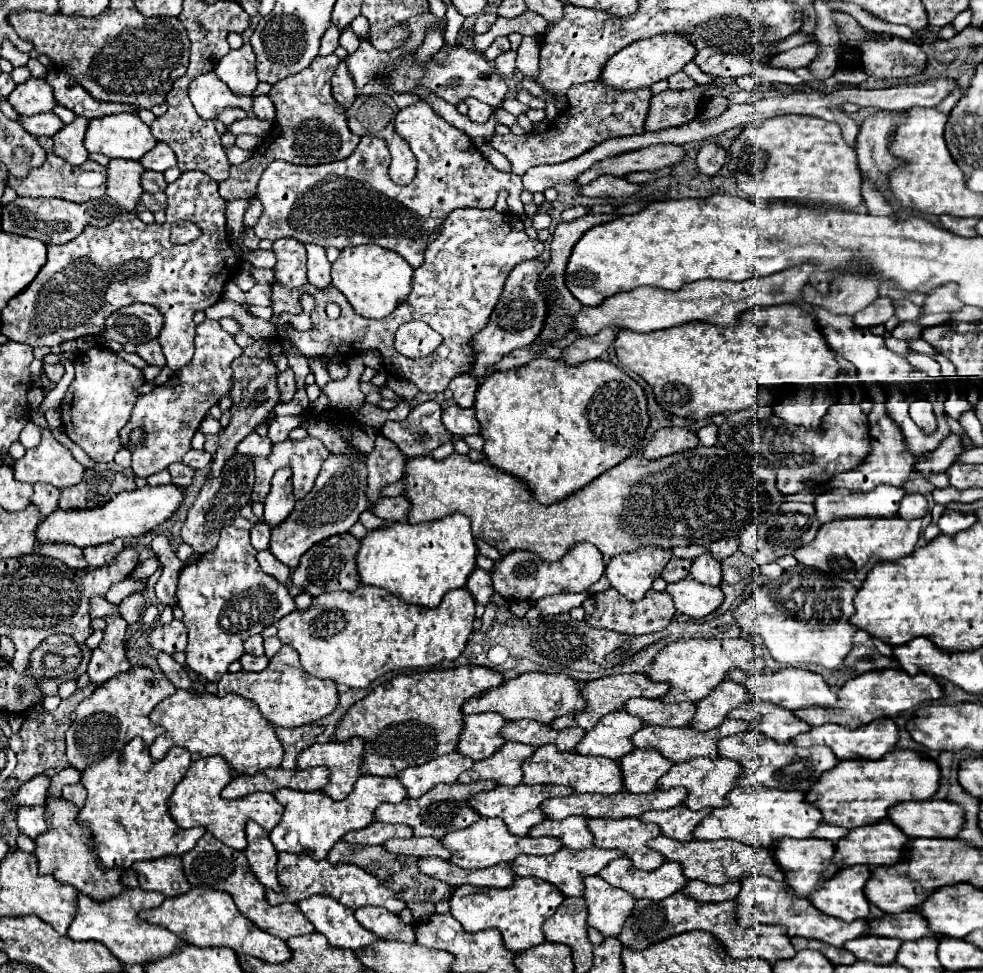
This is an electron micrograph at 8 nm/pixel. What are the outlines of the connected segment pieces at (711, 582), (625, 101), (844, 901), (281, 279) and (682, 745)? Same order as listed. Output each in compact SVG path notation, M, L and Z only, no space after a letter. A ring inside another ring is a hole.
M710 552L694 558L692 562L692 570L690 570L690 576L702 584L708 584L708 586L720 586L722 582L722 574L720 574L720 562L712 558Z
M588 82L588 84L576 84L568 92L568 108L564 108L556 120L552 122L550 130L544 134L494 134L490 144L500 154L504 154L512 162L512 172L518 176L524 176L528 168L540 166L540 164L560 164L566 160L572 160L574 156L580 156L594 148L596 144L610 140L610 138L622 138L622 136L636 136L644 132L644 120L648 114L652 90L650 88L638 88L636 92L618 92L618 88L612 88L602 82ZM572 104L584 104L580 112L572 116Z
M846 866L832 876L832 880L824 880L808 900L812 904L834 918L844 922L866 920L870 912L870 902L864 896L864 886L870 878L868 866Z
M280 238L272 246L276 254L274 282L284 288L300 288L306 282L306 248L292 238Z
M644 726L634 736L632 742L636 748L656 750L672 764L684 762L696 756L704 758L718 758L716 742L718 738L706 732L684 728L662 728L662 726Z

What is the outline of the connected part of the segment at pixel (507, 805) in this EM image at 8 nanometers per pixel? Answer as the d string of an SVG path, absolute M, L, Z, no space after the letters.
M496 786L490 792L480 792L474 800L472 800L472 810L478 812L480 816L488 816L488 818L500 818L504 820L504 824L508 826L508 832L512 832L514 836L526 836L528 830L532 826L536 826L538 822L544 820L544 814L540 810L540 804L548 798L556 798L556 796L570 796L574 794L572 788L568 786Z

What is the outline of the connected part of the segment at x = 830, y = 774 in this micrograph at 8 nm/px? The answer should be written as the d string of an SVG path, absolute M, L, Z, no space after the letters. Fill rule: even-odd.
M892 750L879 760L853 758L842 760L836 768L824 772L806 792L806 800L820 808L824 822L842 828L858 828L882 820L890 806L908 800L928 800L940 786L940 768L928 756L914 750Z

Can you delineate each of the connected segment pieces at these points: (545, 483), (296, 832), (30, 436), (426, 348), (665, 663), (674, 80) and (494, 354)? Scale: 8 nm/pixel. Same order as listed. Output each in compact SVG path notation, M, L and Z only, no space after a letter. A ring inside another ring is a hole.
M536 358L532 364L516 370L492 372L476 390L474 412L480 422L480 436L484 438L482 454L486 460L494 468L522 480L532 490L534 500L546 506L564 500L606 470L618 466L624 458L636 454L648 428L644 390L618 366L604 360L566 366L560 360Z
M360 776L354 784L352 794L348 794L342 802L336 802L324 796L322 792L298 792L288 788L280 788L274 796L284 806L284 816L270 836L276 850L292 854L308 854L312 860L324 860L328 850L346 832L370 826L374 822L374 810L384 802L392 804L402 802L406 798L406 790L396 778Z
M28 422L24 426L24 432L20 434L20 442L24 448L32 448L40 442L40 428L34 424L34 422Z
M410 320L396 330L396 350L408 358L424 358L440 344L440 334L420 320Z
M746 638L736 640L680 640L664 646L652 660L652 668L648 672L652 682L668 682L670 690L660 698L662 702L696 702L708 696L712 688L716 688L726 672L732 668L740 668L746 674L758 674L764 670L760 658L754 656L754 644Z
M676 72L676 74L672 74L672 76L668 78L668 82L670 82L670 88L672 88L672 90L686 90L686 88L694 88L694 86L696 86L696 82L694 82L686 72Z
M528 260L518 264L504 286L504 292L490 316L490 324L476 334L474 338L474 348L476 348L476 362L472 368L472 376L482 378L488 374L488 366L498 362L504 354L508 354L510 350L516 348L526 348L528 344L532 344L536 340L536 336L540 334L540 328L544 326L544 316L548 314L548 306L544 304L544 298L540 296L538 288L536 288L536 280L540 276L540 272L548 266L548 262L542 260Z

